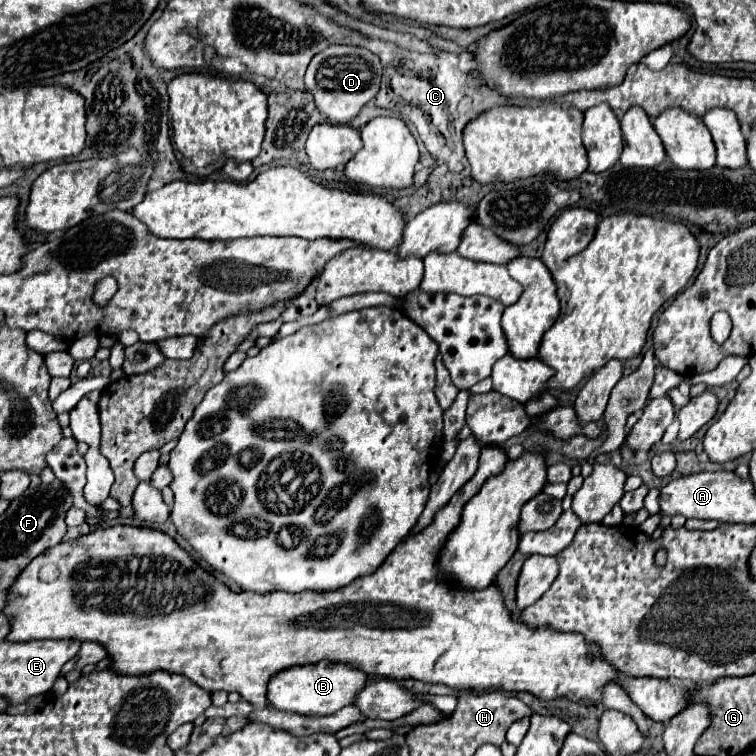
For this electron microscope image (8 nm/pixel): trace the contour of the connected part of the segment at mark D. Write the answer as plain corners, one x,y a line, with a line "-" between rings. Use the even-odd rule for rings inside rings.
332,46
324,52
316,54
306,70
306,90
314,94
316,108
332,122
332,124
348,124
360,108
372,100
380,88
382,80
382,64
376,54
358,46
-
324,76
324,82
318,80

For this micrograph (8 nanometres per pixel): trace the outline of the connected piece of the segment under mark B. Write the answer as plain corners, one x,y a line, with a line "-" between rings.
322,660
310,666
294,666
278,672
268,684
268,700
276,710
298,712
298,714
332,714
344,706
356,702
358,692
366,686
366,674
360,668
352,668
344,662

